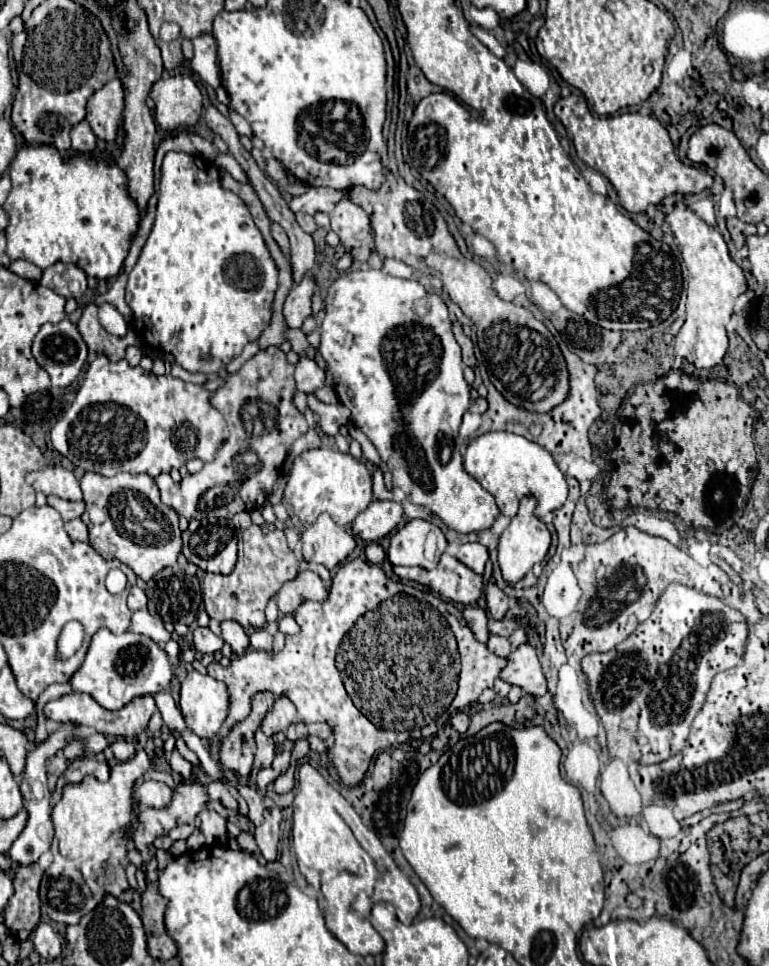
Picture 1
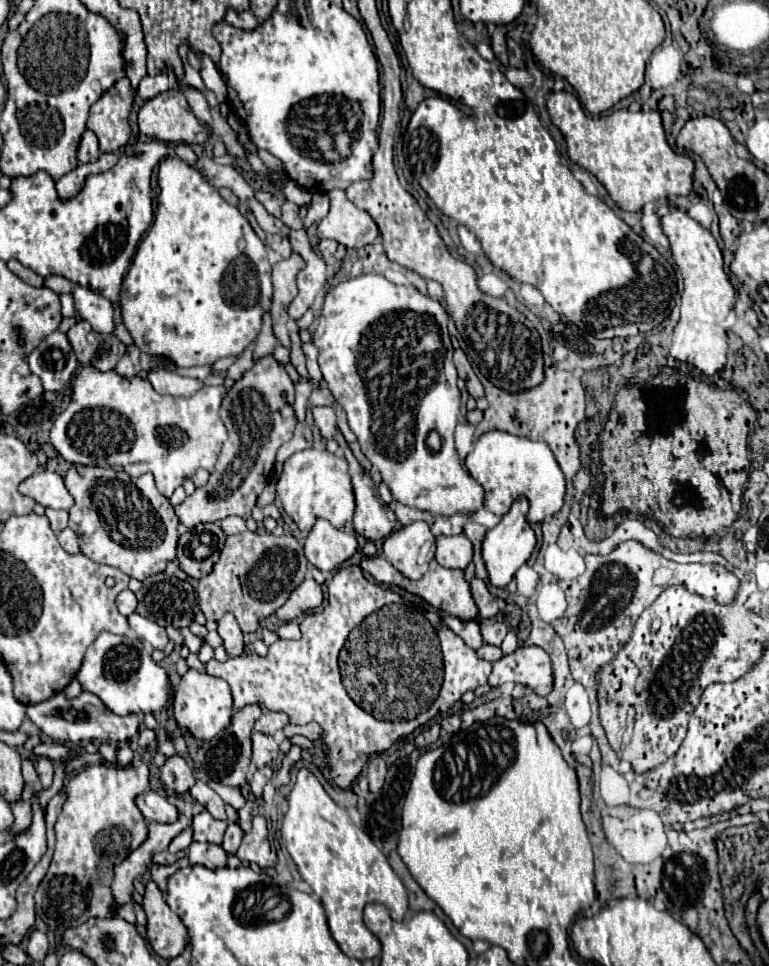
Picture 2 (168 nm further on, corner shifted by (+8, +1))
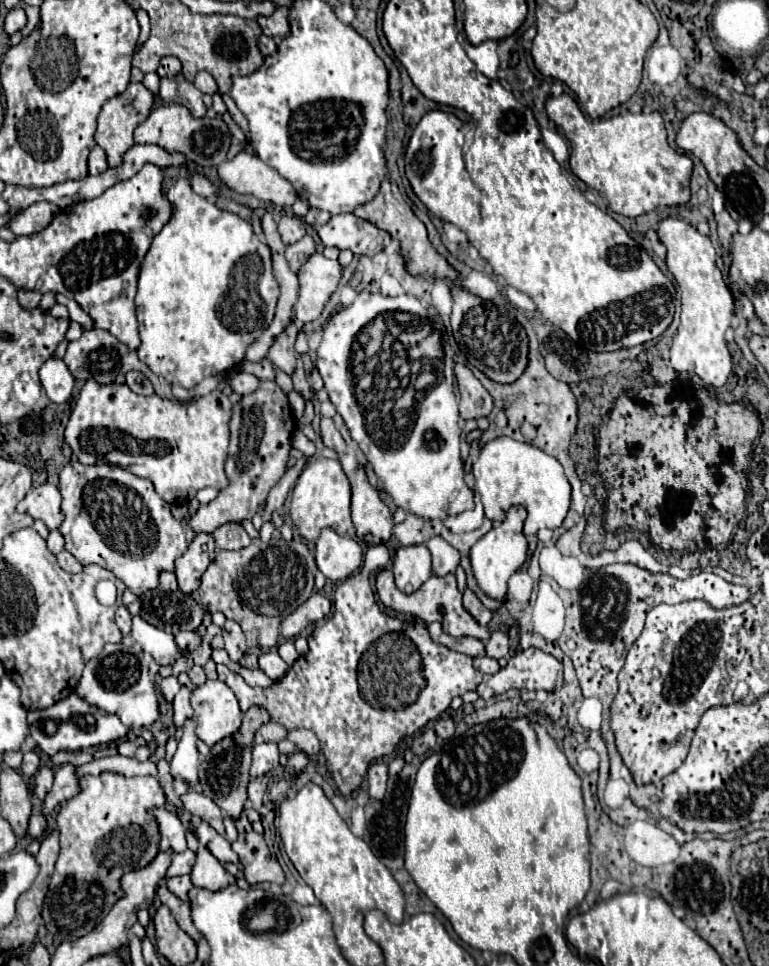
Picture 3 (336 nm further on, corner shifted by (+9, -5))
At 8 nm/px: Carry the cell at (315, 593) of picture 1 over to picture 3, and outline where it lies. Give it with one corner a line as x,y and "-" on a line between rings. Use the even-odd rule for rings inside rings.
314,593
304,605
300,605
292,615
288,615
282,621
282,637
286,639
294,639
298,635
302,635
310,625
322,621
324,617
328,617
332,603
322,595
322,593

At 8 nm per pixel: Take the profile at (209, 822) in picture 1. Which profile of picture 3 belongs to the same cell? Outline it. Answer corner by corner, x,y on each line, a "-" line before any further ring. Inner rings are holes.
202,823
200,825
202,829
204,829
204,837
200,837
202,839
202,843
210,849
210,853
220,861
220,863
238,863
240,861
240,857
232,851
232,847
230,847
230,843
222,837
222,835
218,835
212,827
208,827
206,823

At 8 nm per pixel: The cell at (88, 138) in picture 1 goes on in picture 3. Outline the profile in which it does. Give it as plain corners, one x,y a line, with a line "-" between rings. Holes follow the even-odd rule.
94,147
92,153
90,153
90,159
88,159
88,167
90,167
90,173
92,175
100,175
108,169
108,163
106,163
106,153
102,147

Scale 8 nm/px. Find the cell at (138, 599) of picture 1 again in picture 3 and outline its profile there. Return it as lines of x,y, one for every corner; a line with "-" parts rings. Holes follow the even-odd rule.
124,605
118,607
118,611
116,611
116,625
120,627
122,635
128,635
128,633
130,633
132,621
130,621
130,613
128,613
128,609
126,609

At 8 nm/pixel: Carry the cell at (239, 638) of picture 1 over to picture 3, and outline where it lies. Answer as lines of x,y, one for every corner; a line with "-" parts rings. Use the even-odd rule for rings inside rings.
226,621
224,627
222,627
222,635
224,635
224,641
226,641
226,651
230,655
232,661
240,661
246,653
246,639
244,639
244,633
240,629
240,625
236,621

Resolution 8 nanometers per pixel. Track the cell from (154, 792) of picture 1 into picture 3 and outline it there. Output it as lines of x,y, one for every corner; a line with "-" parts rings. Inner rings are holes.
152,809
152,815
158,819
160,825
160,833
162,833
162,841
160,841
160,849
162,851
186,851
186,831
184,825
180,823
180,819
166,811
166,809

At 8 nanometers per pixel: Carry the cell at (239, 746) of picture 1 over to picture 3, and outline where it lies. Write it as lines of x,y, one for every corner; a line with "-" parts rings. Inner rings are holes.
250,707
244,713
244,723
238,733
218,741
212,747
210,767
206,769
206,785
202,785
202,793
210,797
222,811
226,811
232,819
238,819
244,803
246,803
246,785
248,785
248,769
250,769
250,753
254,745
254,733
264,725
264,711
260,707

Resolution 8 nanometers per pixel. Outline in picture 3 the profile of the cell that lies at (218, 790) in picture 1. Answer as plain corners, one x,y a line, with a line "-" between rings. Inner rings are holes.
188,791
186,795
182,795
182,803
184,803
186,811
190,811
192,815
210,823
210,827
214,827
220,835
224,835
222,811
220,811
220,807
216,807
216,803
212,799
208,799
206,795
202,795
198,791

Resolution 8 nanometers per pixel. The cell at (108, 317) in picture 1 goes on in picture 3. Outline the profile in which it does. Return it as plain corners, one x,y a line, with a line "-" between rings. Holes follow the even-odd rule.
56,295
56,303
64,305
64,307
70,311
70,319
76,321
76,323
80,323
84,329
92,327
92,319
82,311
82,307
80,307
76,301
72,301
72,299
64,297
64,295

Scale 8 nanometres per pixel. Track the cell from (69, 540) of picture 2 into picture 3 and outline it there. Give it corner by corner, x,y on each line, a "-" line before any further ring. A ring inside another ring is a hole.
62,551
62,553
58,553
56,557
58,557
58,565
60,565
64,571
68,571
68,573
80,573
80,571
82,571
82,565
80,565
68,551

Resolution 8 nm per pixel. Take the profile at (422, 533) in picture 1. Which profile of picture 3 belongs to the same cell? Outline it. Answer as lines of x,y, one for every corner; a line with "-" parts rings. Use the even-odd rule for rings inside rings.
422,545
402,547
394,557
396,585
404,593
412,593
430,579
430,551

